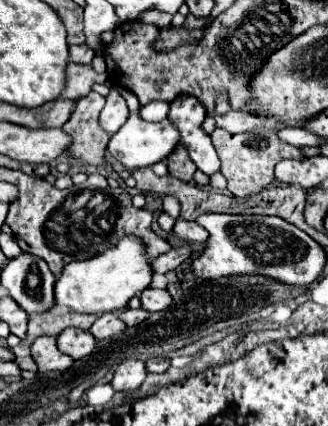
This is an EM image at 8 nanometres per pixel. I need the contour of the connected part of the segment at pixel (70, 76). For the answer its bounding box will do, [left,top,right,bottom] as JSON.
[60,62,108,100]

